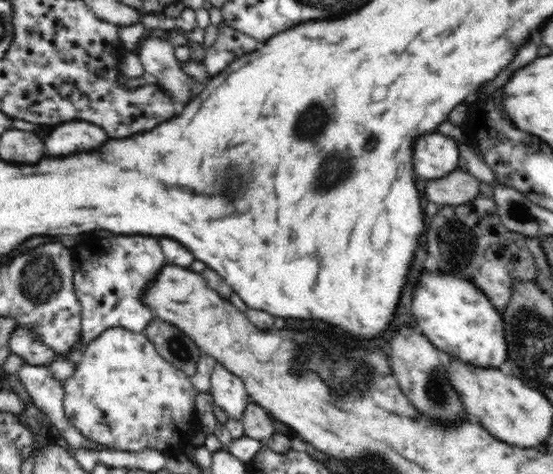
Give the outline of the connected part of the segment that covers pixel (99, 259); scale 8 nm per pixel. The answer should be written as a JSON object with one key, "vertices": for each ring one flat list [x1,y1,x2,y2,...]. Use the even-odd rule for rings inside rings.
{"vertices":[[115,234,115,237,101,239,94,247,91,252,76,249,72,256,73,285,82,307,80,338,67,355,72,359,76,359,83,347,106,329,124,327,129,331,143,332,155,317,151,308,143,302,143,293,165,265,159,241,155,237]]}

